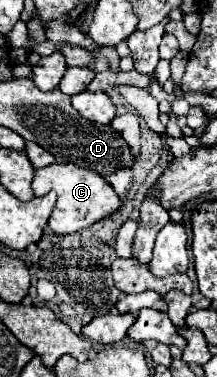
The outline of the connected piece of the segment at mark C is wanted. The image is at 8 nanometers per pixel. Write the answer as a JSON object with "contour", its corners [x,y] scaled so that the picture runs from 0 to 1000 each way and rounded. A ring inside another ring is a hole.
{"contour":[[[235,435],[161,451],[161,472],[152,472],[161,520],[198,520],[226,504],[253,504],[272,520],[253,557],[226,578],[226,605],[253,621],[336,621],[382,605],[410,605],[438,589],[475,584],[484,573],[512,573],[548,552],[548,520],[465,462],[419,451],[373,451],[364,440],[336,435]]]}

